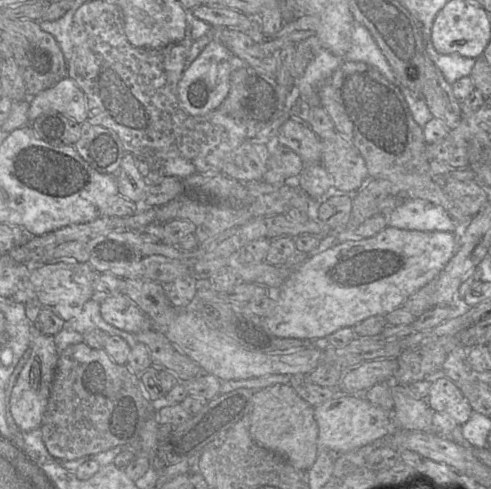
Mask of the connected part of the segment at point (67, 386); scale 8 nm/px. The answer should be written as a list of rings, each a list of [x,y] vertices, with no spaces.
[[[73,344],[60,355],[50,397],[40,426],[43,442],[56,459],[72,461],[130,444],[139,435],[148,415],[156,411],[139,374],[115,363],[105,349]]]

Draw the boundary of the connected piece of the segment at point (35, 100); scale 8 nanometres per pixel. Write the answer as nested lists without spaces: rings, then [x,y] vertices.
[[[68,77],[29,97],[28,102],[30,122],[47,111],[60,112],[80,124],[88,119],[86,97],[75,81]]]

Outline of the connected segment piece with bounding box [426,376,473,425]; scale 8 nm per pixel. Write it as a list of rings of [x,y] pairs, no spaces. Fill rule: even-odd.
[[[446,376],[432,381],[426,401],[434,412],[446,413],[457,425],[466,423],[473,413],[460,388]]]

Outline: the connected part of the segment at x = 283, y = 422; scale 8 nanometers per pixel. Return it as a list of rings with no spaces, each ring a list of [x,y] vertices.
[[[276,384],[255,390],[250,412],[250,434],[257,444],[282,455],[293,467],[301,470],[308,470],[314,464],[320,450],[314,407],[302,399],[290,385]]]

